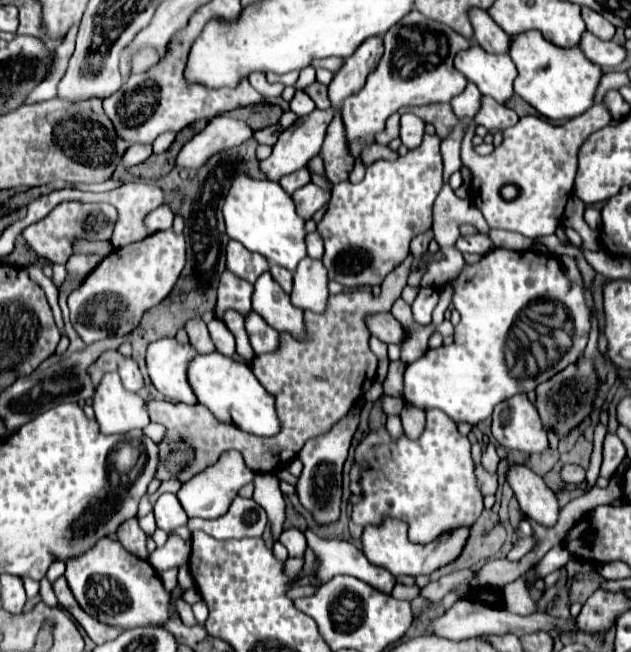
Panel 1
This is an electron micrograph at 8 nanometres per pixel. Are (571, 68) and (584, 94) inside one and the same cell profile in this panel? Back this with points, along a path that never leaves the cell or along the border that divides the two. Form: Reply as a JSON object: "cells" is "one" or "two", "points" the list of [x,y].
{"cells":"one","points":[[574,81]]}

